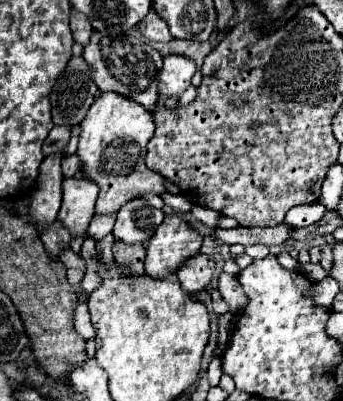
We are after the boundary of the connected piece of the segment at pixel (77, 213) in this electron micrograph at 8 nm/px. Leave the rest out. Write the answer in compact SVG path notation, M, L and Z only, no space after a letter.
M63 179L63 203L59 209L59 221L71 231L73 237L87 235L97 195L99 187L89 179Z

